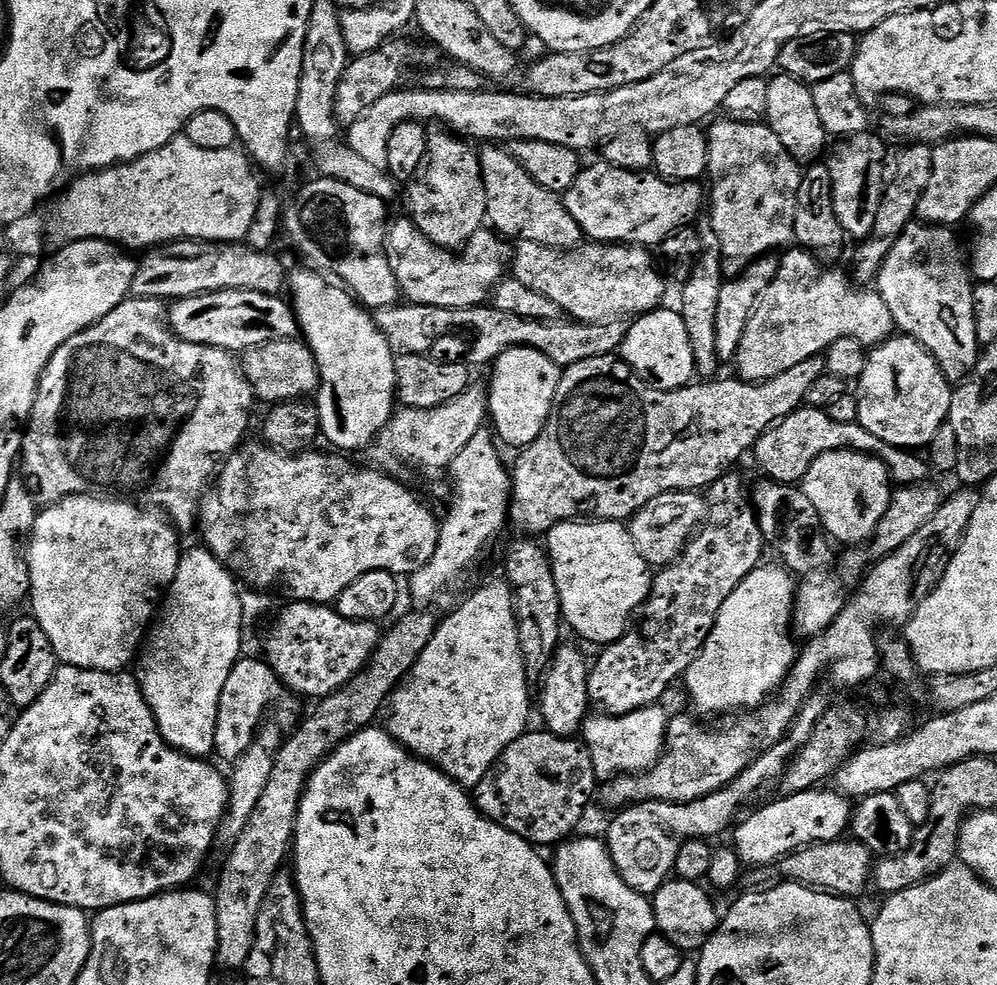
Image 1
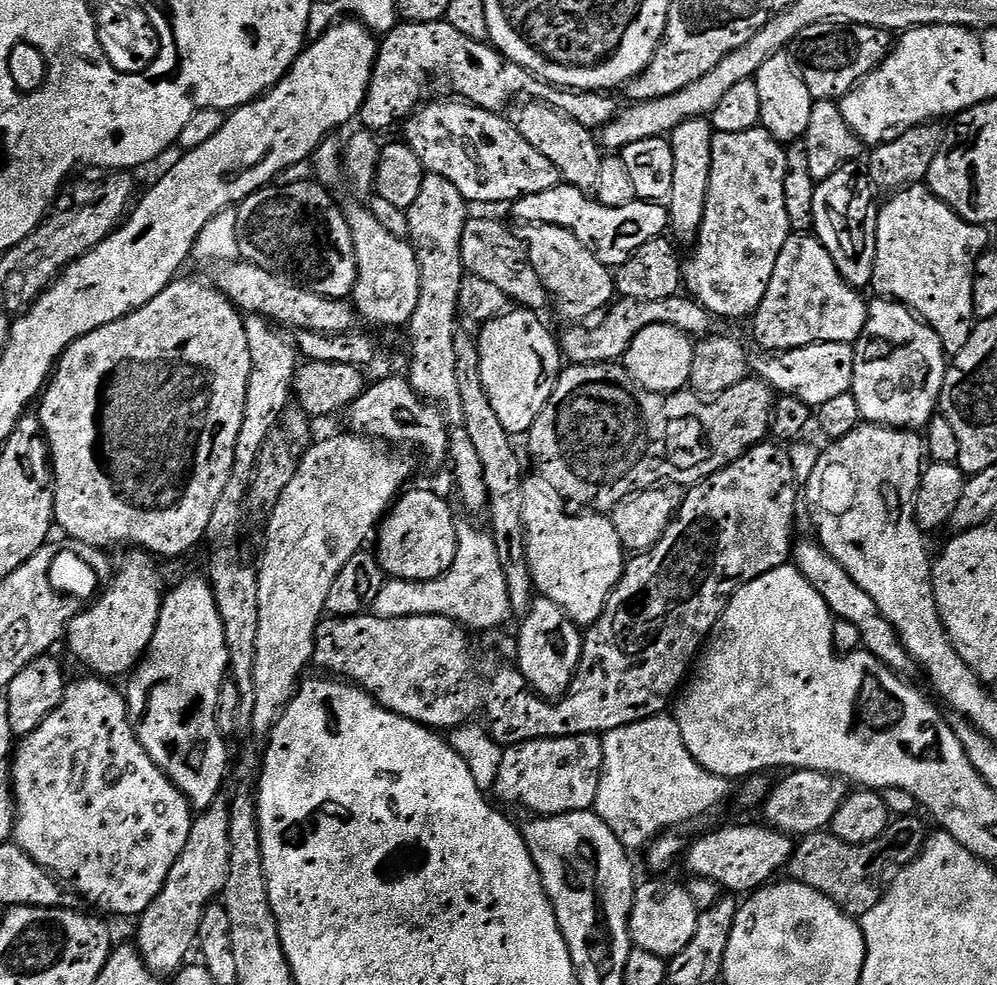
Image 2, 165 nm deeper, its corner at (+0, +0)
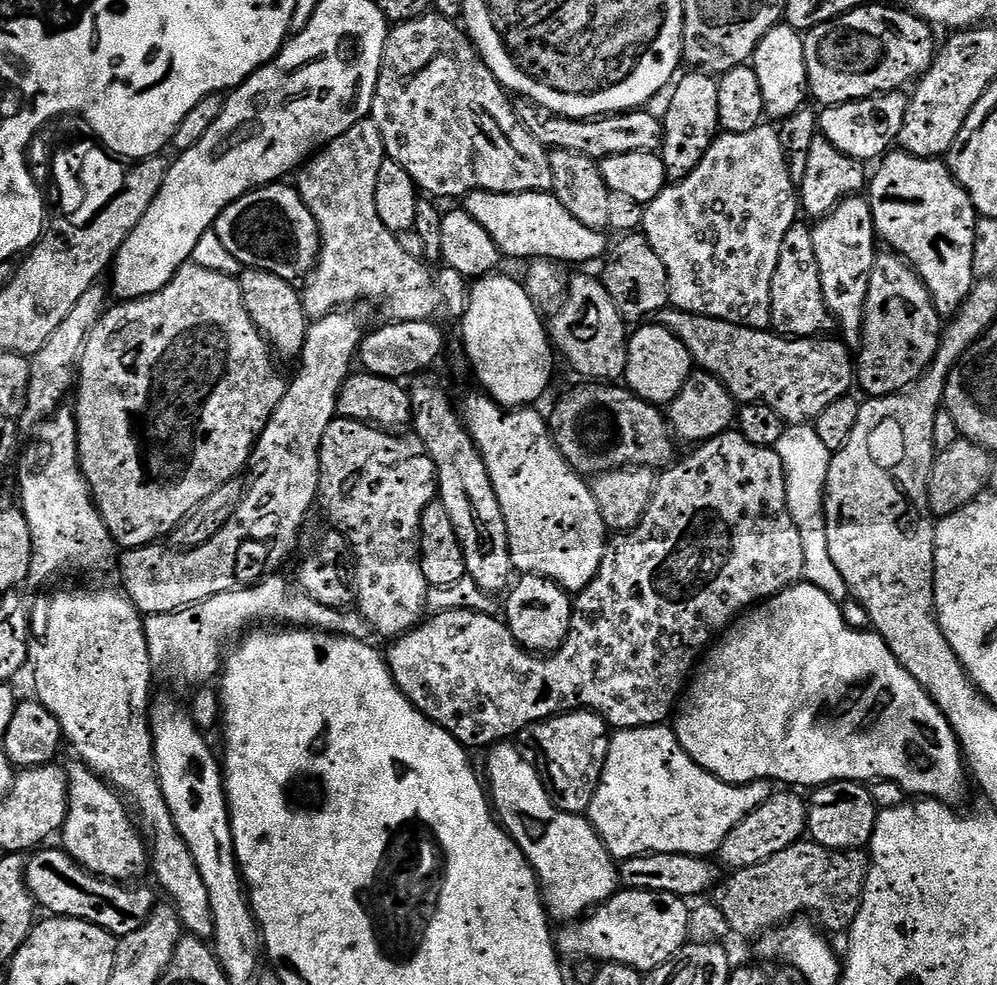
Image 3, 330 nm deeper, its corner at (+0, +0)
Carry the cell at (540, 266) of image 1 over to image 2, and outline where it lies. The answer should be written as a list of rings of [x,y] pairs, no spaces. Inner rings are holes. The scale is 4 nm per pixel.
[[[469,219],[462,234],[460,257],[465,269],[471,275],[486,278],[486,282],[498,286],[498,290],[502,290],[508,295],[509,301],[529,310],[541,310],[540,308],[546,307],[547,304],[549,307],[548,291],[542,286],[538,274],[534,274],[534,270],[530,266],[528,250],[524,247],[524,241],[515,231],[507,232],[498,221]]]

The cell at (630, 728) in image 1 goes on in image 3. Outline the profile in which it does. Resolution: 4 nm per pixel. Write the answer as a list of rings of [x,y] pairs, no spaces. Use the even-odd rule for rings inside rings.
[[[668,726],[626,728],[617,731],[608,741],[608,757],[594,798],[590,802],[586,819],[600,836],[612,859],[623,862],[635,856],[658,854],[686,854],[711,857],[719,853],[726,834],[749,816],[762,802],[772,797],[771,780],[755,780],[753,784],[728,784],[710,774],[682,750],[675,731]]]

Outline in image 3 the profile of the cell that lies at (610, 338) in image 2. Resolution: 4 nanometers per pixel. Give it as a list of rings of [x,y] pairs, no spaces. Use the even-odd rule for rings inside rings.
[[[669,306],[662,312],[656,313],[654,317],[655,323],[662,328],[668,328],[673,334],[674,338],[678,338],[678,342],[682,342],[682,346],[686,346],[686,350],[692,356],[693,365],[697,369],[706,371],[714,378],[718,378],[724,385],[728,387],[728,393],[732,395],[732,399],[740,404],[765,404],[770,406],[770,410],[778,410],[778,414],[788,424],[807,424],[815,422],[818,414],[822,414],[822,410],[826,410],[826,406],[830,406],[830,402],[834,402],[838,398],[849,395],[851,384],[854,384],[854,356],[850,353],[849,345],[836,340],[824,340],[828,338],[789,338],[787,336],[777,336],[771,330],[761,330],[759,328],[749,328],[743,324],[731,324],[726,322],[719,316],[699,316],[694,314],[691,310],[685,310],[675,306]]]

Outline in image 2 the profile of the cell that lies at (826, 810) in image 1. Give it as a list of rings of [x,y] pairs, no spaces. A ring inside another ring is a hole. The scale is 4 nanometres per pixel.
[[[736,824],[733,828],[716,828],[686,848],[689,873],[692,876],[710,878],[721,889],[732,894],[751,894],[757,888],[764,887],[773,879],[776,871],[787,865],[792,857],[793,837],[787,832],[779,832],[777,828],[769,828],[760,824]]]

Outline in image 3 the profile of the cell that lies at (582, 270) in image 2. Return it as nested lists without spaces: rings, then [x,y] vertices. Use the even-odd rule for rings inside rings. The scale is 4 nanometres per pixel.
[[[576,276],[567,281],[566,284],[566,295],[564,297],[564,303],[559,308],[555,309],[554,315],[556,316],[553,320],[550,320],[550,339],[554,345],[555,351],[560,352],[568,359],[568,364],[577,372],[578,375],[584,376],[580,378],[587,378],[592,382],[616,382],[623,377],[624,372],[628,368],[628,340],[626,339],[626,332],[624,336],[624,328],[626,329],[626,322],[618,314],[618,306],[614,306],[614,298],[610,298],[610,294],[606,290],[603,279],[597,278],[596,280],[592,276]]]

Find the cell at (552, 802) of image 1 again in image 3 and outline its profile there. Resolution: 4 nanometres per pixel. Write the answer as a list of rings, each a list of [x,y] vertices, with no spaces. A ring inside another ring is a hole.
[[[565,712],[550,720],[540,720],[524,729],[522,740],[536,751],[534,763],[548,797],[564,812],[587,813],[600,785],[608,757],[610,725],[599,712]]]

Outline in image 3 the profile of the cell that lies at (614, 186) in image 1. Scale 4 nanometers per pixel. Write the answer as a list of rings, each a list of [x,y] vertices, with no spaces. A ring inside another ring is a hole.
[[[551,191],[544,192],[470,192],[463,197],[462,207],[465,212],[490,234],[490,238],[498,246],[501,257],[513,256],[516,260],[531,262],[533,260],[555,260],[561,265],[588,264],[591,260],[599,261],[609,251],[610,240],[604,237],[605,233],[598,228],[582,226],[566,206]]]

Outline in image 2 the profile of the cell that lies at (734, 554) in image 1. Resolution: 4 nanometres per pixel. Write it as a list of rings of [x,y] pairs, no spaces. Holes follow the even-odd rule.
[[[761,442],[752,447],[746,454],[742,454],[730,466],[718,470],[713,476],[706,477],[705,480],[698,484],[693,484],[687,489],[688,493],[683,493],[680,507],[675,517],[668,521],[668,528],[662,534],[662,538],[653,548],[633,555],[625,563],[624,573],[620,581],[614,586],[602,614],[593,624],[587,625],[583,633],[584,645],[582,646],[582,658],[578,662],[578,670],[572,679],[572,685],[568,687],[568,693],[553,702],[543,699],[532,687],[526,682],[519,668],[509,666],[509,668],[500,668],[493,676],[483,676],[480,673],[480,664],[476,661],[476,656],[472,653],[472,640],[469,629],[464,625],[451,620],[445,616],[407,616],[406,618],[382,618],[375,614],[365,614],[363,616],[345,616],[343,618],[324,618],[321,619],[318,630],[316,631],[316,645],[312,659],[315,667],[325,668],[325,673],[331,674],[336,678],[343,678],[351,682],[364,691],[369,692],[376,701],[386,710],[390,710],[399,716],[410,718],[414,722],[423,724],[425,728],[433,730],[451,730],[458,728],[462,724],[475,721],[476,715],[481,712],[488,721],[486,727],[492,733],[501,746],[511,746],[521,744],[527,740],[545,740],[546,738],[566,738],[567,736],[594,736],[603,734],[610,730],[618,730],[622,726],[630,726],[639,720],[649,720],[651,716],[659,716],[665,711],[668,699],[672,695],[677,695],[678,689],[685,683],[698,653],[703,649],[707,639],[712,635],[712,629],[720,621],[720,615],[723,614],[724,608],[728,605],[728,600],[738,591],[742,585],[749,584],[754,578],[766,574],[770,570],[782,567],[783,564],[789,563],[790,557],[794,552],[794,535],[792,536],[792,519],[796,516],[796,484],[798,477],[792,457],[787,447],[779,443]]]

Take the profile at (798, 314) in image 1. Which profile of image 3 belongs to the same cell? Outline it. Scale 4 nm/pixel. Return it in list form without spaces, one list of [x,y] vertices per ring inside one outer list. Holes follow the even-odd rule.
[[[803,222],[792,224],[786,230],[786,238],[780,243],[778,266],[772,275],[772,323],[771,331],[777,336],[789,338],[816,338],[833,327],[832,315],[822,294],[822,282],[818,274],[818,262],[812,249],[812,228]]]

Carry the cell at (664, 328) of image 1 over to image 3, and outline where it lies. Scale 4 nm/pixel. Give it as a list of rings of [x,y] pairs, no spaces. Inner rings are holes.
[[[655,322],[645,323],[633,332],[636,333],[633,336],[631,333],[628,340],[628,368],[623,379],[633,394],[648,404],[667,406],[694,371],[692,356],[668,328],[662,328]]]

